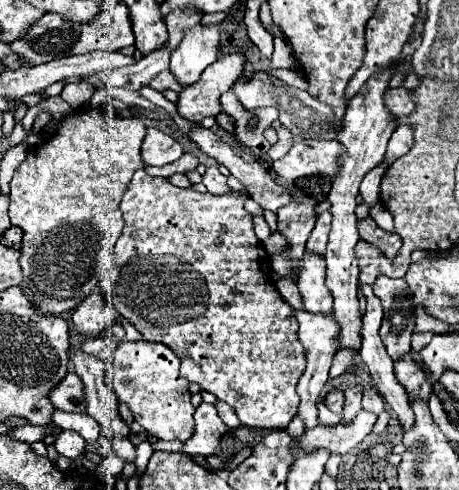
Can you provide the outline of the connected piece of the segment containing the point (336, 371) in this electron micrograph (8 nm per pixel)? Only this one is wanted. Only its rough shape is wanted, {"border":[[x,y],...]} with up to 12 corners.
{"border":[[352,350],[336,354],[330,380],[352,368]]}

